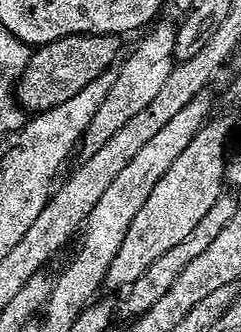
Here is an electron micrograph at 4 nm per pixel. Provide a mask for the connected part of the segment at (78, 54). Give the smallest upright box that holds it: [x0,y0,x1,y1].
[16,33,119,114]

